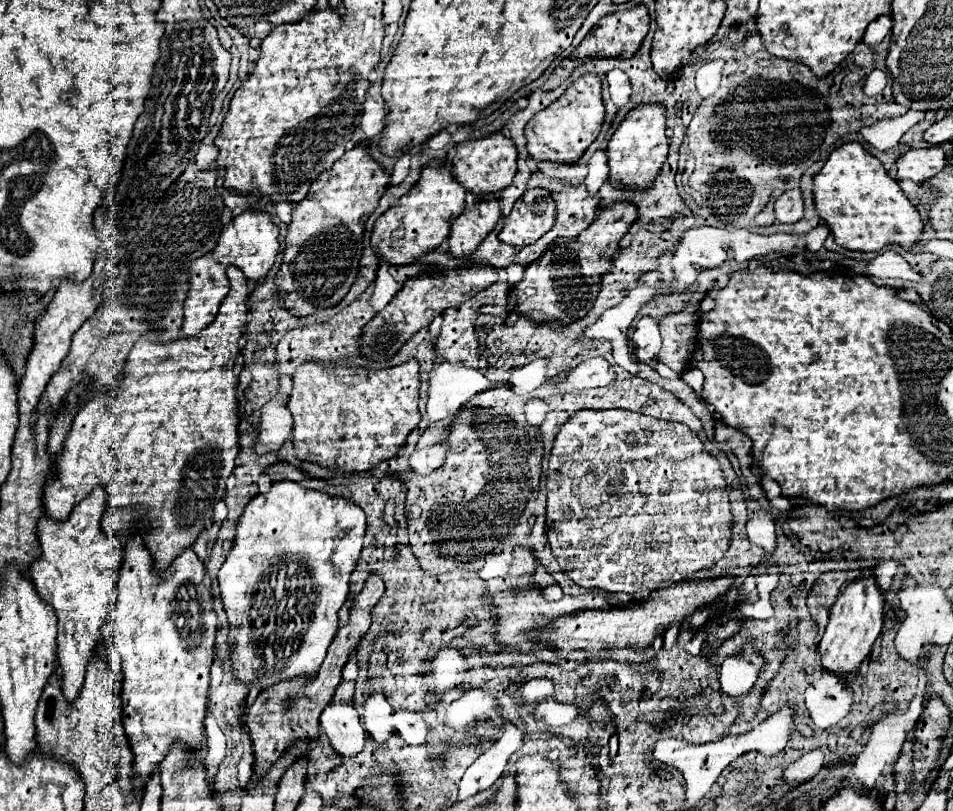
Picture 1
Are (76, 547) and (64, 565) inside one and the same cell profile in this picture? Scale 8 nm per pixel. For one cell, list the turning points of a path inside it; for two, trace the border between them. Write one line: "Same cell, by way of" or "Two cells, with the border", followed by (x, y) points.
Same cell, by way of (75, 558)

